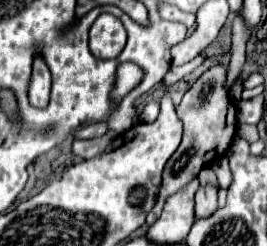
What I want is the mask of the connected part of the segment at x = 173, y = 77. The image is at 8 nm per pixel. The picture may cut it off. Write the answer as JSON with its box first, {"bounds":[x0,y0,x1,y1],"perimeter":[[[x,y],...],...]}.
{"bounds":[163,55,205,86],"perimeter":[[[200,55],[182,66],[172,65],[163,79],[164,84],[170,86],[180,81],[186,75],[193,72],[200,64],[204,62],[204,60],[205,58]]]}

